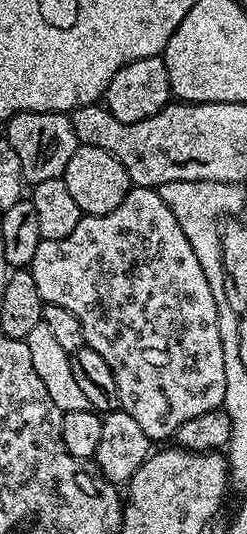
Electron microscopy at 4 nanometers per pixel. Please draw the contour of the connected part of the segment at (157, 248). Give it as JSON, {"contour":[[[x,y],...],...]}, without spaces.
{"contour":[[[130,187],[129,193],[111,210],[111,214],[99,214],[98,216],[82,215],[79,226],[67,234],[67,238],[58,240],[42,240],[39,242],[39,250],[35,250],[35,258],[31,265],[31,271],[35,278],[35,286],[39,286],[39,294],[45,304],[63,306],[63,310],[71,310],[75,318],[79,318],[79,326],[85,335],[88,347],[99,350],[103,354],[103,362],[111,366],[111,374],[115,374],[115,386],[119,390],[120,411],[131,414],[136,424],[150,438],[157,436],[172,437],[190,418],[196,418],[198,414],[218,411],[224,405],[225,391],[227,390],[227,374],[223,374],[223,338],[219,338],[219,314],[217,303],[211,294],[211,286],[207,286],[207,278],[203,274],[203,266],[199,266],[199,258],[195,258],[195,250],[191,250],[191,242],[187,242],[187,234],[179,230],[179,222],[175,222],[175,214],[159,198],[157,191],[151,188]]]}

